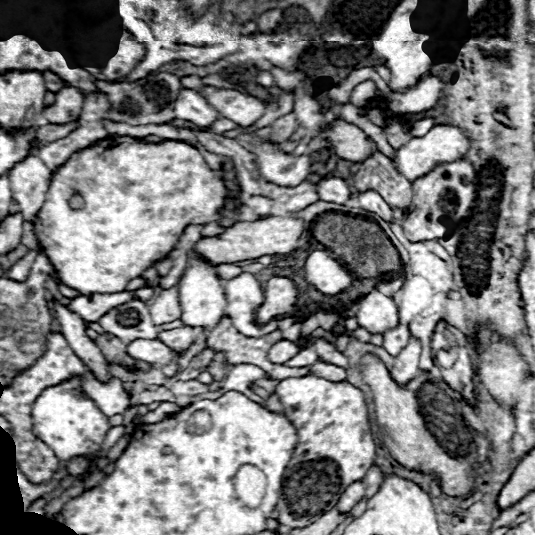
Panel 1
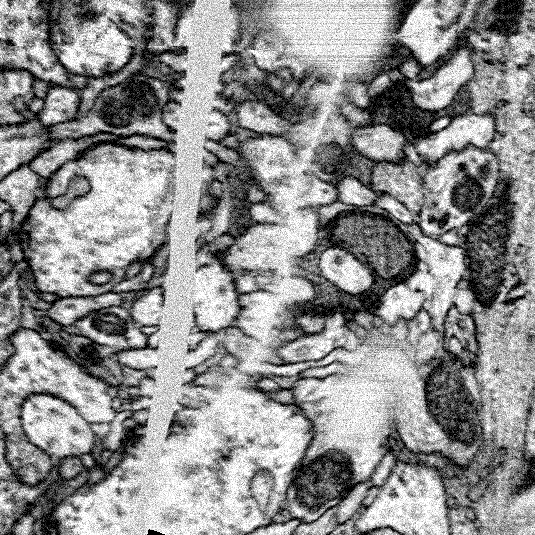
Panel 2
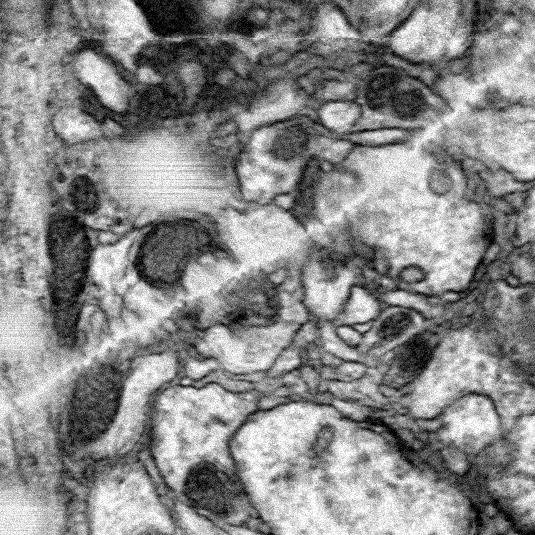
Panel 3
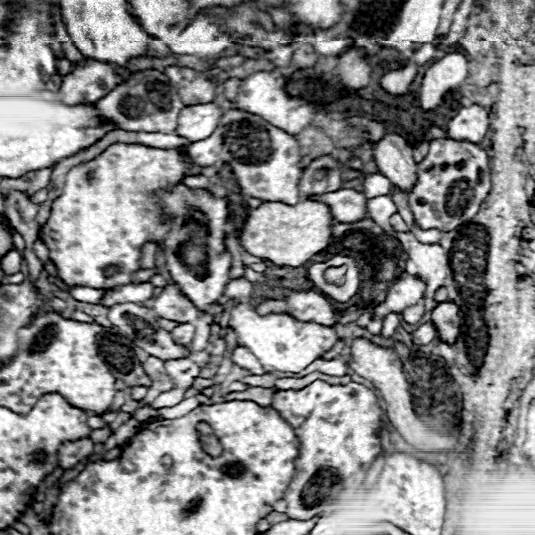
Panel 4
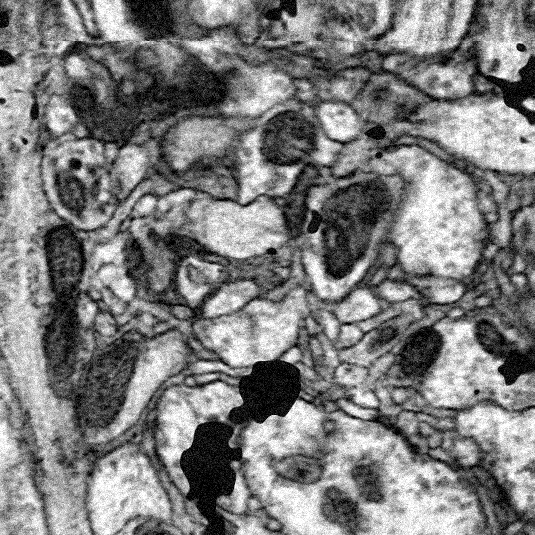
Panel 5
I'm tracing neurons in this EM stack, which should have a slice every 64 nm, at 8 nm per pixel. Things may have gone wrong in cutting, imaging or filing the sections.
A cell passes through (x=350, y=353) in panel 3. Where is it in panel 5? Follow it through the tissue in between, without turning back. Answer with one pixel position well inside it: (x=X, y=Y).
(x=328, y=325)

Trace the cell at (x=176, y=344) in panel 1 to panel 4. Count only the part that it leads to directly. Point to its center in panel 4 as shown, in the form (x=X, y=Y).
(x=183, y=335)

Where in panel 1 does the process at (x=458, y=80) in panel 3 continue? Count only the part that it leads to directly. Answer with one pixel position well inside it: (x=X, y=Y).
(x=69, y=105)

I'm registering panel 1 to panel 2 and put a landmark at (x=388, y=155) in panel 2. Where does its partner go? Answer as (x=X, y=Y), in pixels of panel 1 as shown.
(x=378, y=161)

